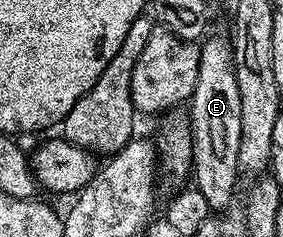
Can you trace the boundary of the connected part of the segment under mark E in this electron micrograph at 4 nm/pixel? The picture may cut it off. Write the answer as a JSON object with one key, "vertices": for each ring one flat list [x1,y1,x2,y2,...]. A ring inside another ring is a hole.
{"vertices":[[213,35,202,40,197,85,189,100,191,169,193,186,205,196,205,201,209,201,212,212,222,213,232,206,231,198,241,178,241,93,237,93,237,77,235,63,231,60,230,44,224,36,222,39,219,35]]}

